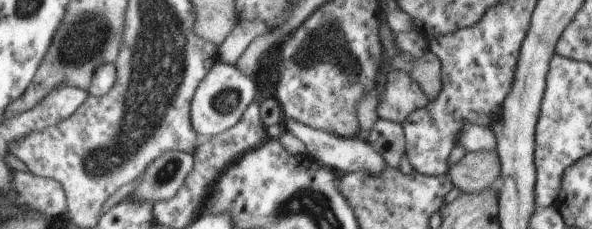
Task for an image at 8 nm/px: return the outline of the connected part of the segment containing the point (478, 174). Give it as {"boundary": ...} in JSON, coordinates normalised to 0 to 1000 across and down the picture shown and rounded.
{"boundary":[[[799,659],[789,664],[753,751],[753,769],[762,782],[762,799],[777,843],[813,843],[819,825],[829,825],[833,790],[843,773],[843,712],[838,659]]]}

